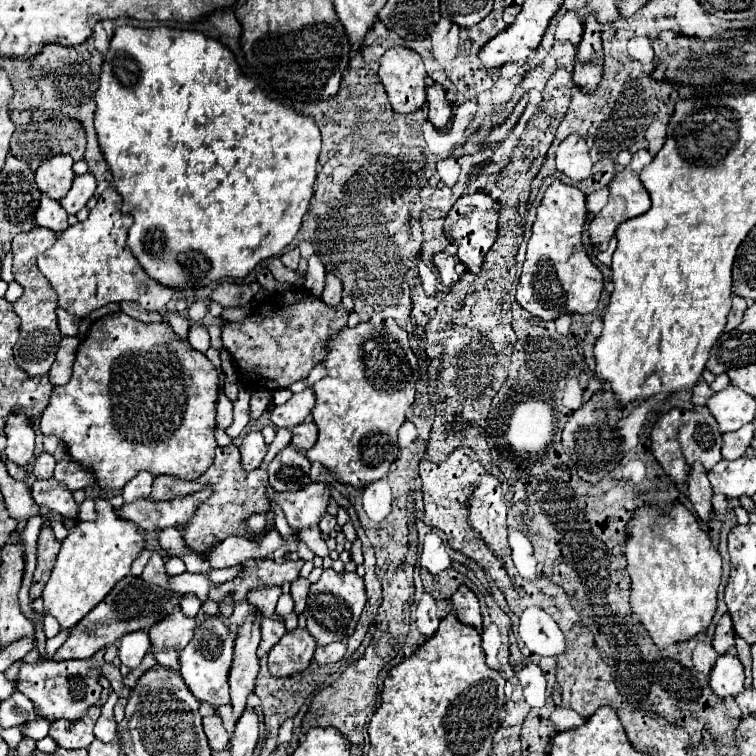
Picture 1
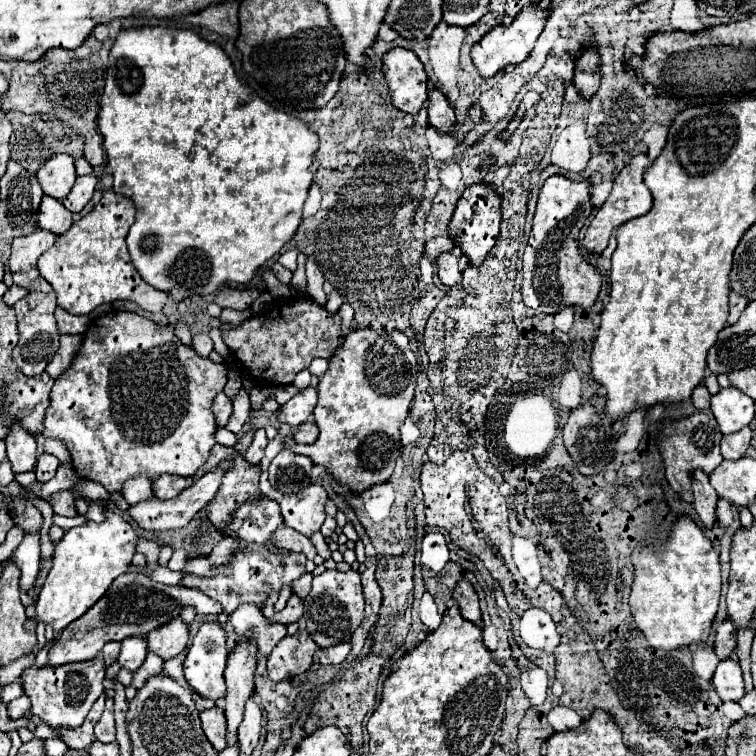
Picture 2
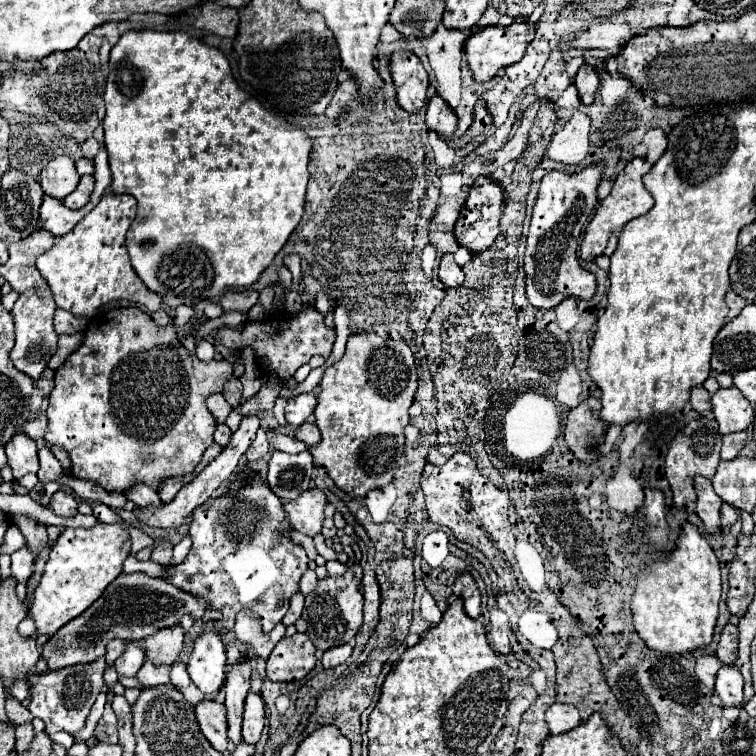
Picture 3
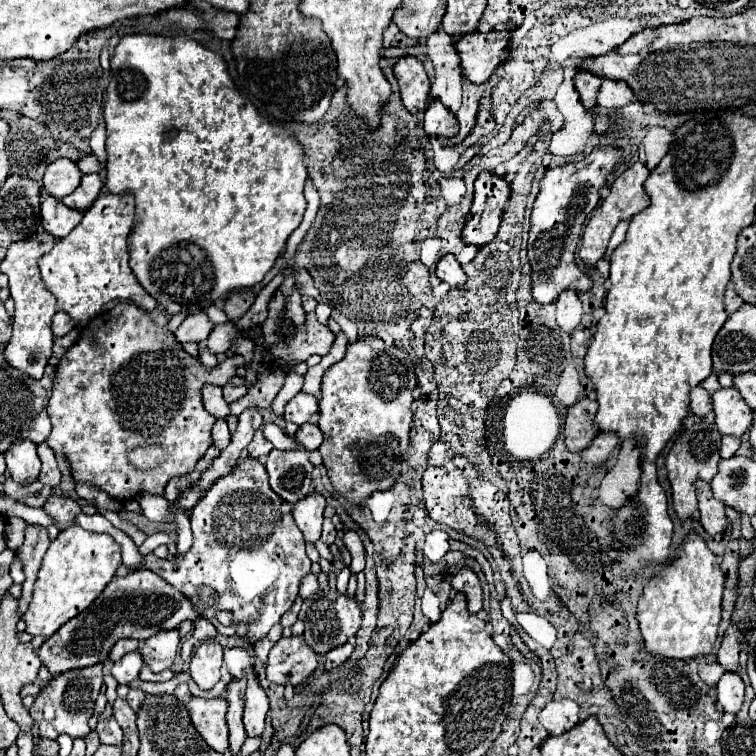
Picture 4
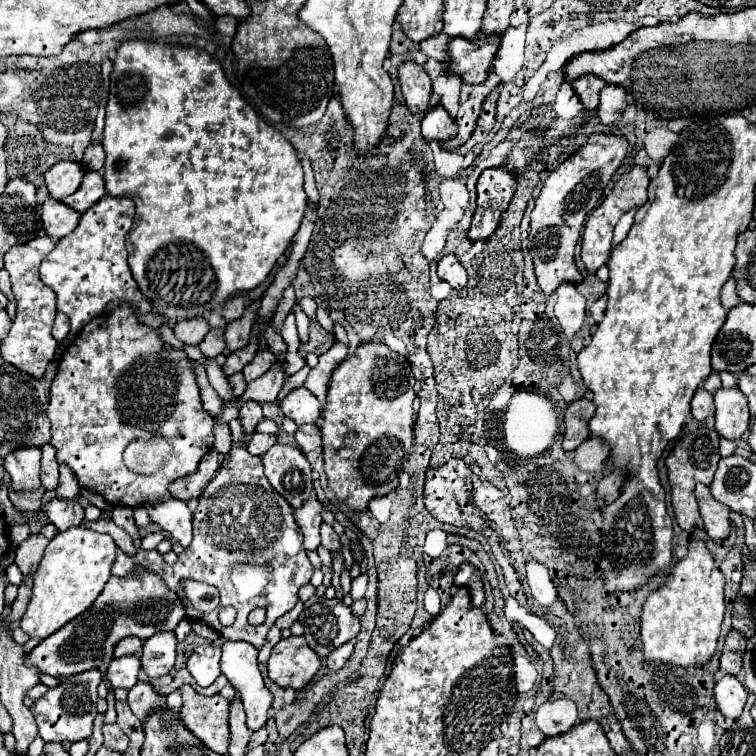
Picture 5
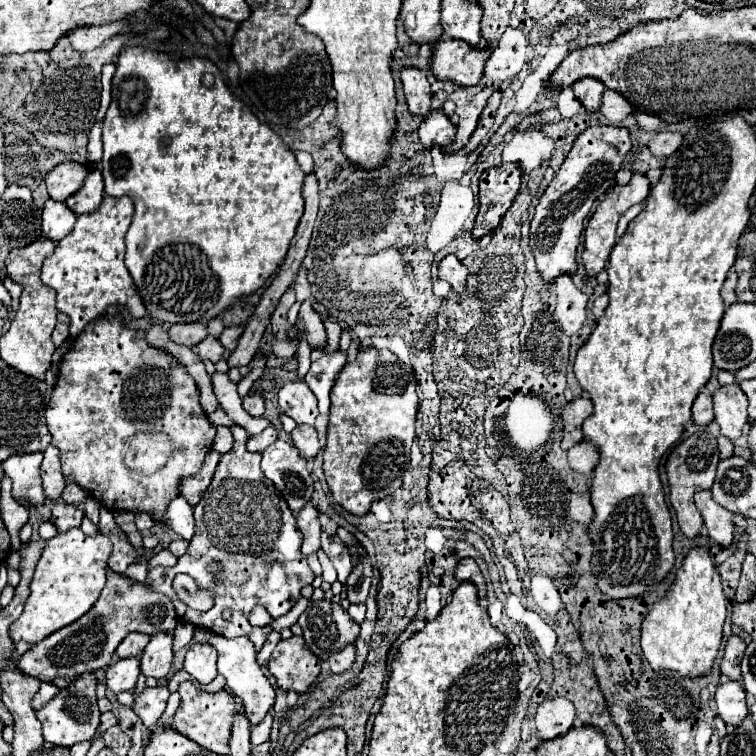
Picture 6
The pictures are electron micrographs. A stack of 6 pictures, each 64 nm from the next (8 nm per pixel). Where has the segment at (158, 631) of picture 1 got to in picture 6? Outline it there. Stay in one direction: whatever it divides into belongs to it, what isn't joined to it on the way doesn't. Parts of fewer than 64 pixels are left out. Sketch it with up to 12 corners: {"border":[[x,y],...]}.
{"border":[[172,634],[150,638],[140,656],[144,676],[166,678],[172,666]]}

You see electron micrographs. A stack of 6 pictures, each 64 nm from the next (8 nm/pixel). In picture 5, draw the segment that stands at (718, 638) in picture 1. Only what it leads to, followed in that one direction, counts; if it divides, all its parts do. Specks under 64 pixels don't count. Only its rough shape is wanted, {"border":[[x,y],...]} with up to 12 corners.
{"border":[[730,630],[720,654],[720,668],[738,676],[746,638]]}

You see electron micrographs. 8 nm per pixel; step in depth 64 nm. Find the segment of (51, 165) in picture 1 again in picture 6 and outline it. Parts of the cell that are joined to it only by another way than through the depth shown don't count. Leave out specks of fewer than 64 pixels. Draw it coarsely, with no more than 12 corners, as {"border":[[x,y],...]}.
{"border":[[62,162],[46,174],[50,198],[80,190],[88,168]]}

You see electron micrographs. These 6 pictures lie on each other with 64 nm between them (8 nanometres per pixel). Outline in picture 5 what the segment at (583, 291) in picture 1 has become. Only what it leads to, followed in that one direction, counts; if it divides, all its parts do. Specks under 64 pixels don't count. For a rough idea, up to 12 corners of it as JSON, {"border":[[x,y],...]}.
{"border":[[592,134],[542,184],[528,250],[544,296],[584,282],[588,212],[628,142]]}

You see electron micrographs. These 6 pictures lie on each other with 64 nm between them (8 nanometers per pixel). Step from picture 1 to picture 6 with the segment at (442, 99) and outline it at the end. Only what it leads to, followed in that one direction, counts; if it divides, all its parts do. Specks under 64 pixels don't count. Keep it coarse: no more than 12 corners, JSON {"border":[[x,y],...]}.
{"border":[[442,110],[424,118],[424,148],[454,142],[456,128]]}

